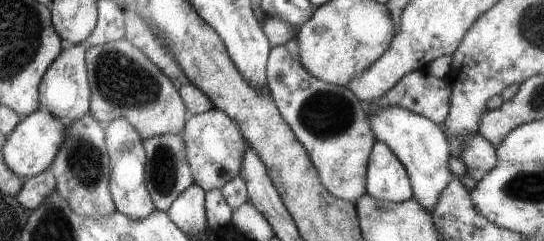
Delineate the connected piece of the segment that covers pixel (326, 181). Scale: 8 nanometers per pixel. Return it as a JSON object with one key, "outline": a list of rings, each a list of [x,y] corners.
{"outline":[[[284,45],[270,48],[266,61],[266,79],[279,115],[307,151],[321,185],[333,197],[345,202],[353,202],[363,195],[367,159],[376,142],[371,135],[371,127],[367,127],[365,121],[364,103],[345,86],[311,77],[300,63],[290,57]]]}

